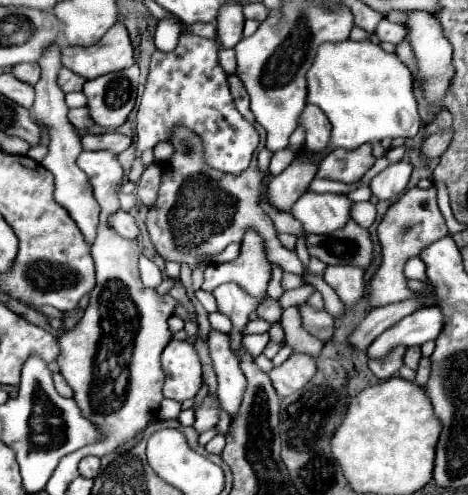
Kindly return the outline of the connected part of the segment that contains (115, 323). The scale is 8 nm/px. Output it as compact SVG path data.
M83 151L77 159L77 165L85 175L89 177L89 183L93 185L93 195L97 203L101 205L101 223L97 239L91 247L91 257L95 261L97 269L97 283L91 291L89 307L85 309L83 319L69 331L63 333L59 343L59 373L67 381L67 385L75 391L75 401L89 421L93 421L99 431L105 433L105 437L115 437L115 433L125 433L125 447L129 441L133 441L151 421L157 419L159 405L163 399L163 369L161 369L161 351L171 341L169 331L169 317L179 307L179 301L171 295L159 295L155 289L143 289L139 281L139 267L137 259L141 255L141 247L135 241L125 241L115 231L107 227L107 217L119 209L117 189L123 181L123 167L117 161L117 155L111 151Z

